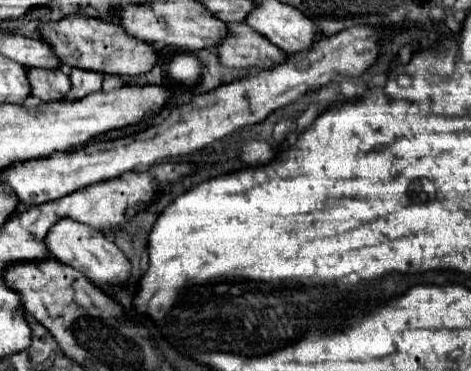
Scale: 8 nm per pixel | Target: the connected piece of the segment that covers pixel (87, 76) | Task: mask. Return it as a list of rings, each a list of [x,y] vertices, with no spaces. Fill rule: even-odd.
[[[72,69],[70,71],[70,81],[72,81],[72,89],[66,93],[66,99],[82,99],[88,93],[100,91],[102,87],[102,73],[94,73],[94,71],[84,71],[84,69]]]

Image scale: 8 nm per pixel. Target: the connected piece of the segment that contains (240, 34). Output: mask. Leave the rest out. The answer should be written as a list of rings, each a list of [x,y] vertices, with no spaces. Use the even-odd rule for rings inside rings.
[[[228,23],[228,35],[218,43],[218,59],[224,67],[266,69],[282,63],[286,53],[256,33],[246,23]]]

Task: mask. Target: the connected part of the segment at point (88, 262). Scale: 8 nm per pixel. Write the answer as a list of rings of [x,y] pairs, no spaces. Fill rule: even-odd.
[[[68,217],[61,219],[48,231],[44,245],[52,257],[82,271],[90,281],[124,283],[128,279],[130,263],[124,257],[124,253],[110,239],[106,239],[104,233],[100,233],[98,229],[92,229],[86,223],[78,223]]]

